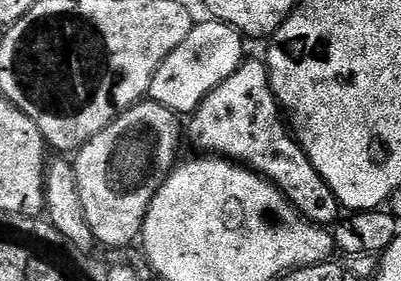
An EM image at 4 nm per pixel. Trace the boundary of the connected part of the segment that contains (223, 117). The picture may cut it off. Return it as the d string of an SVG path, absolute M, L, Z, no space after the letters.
M249 57L218 88L206 96L206 100L191 115L186 126L186 138L197 146L197 151L208 156L227 158L243 164L249 170L268 179L277 186L285 198L299 210L300 217L318 226L331 227L341 217L342 207L334 192L322 180L322 176L310 164L306 152L290 133L282 117L272 85L268 83L268 68L263 61Z

